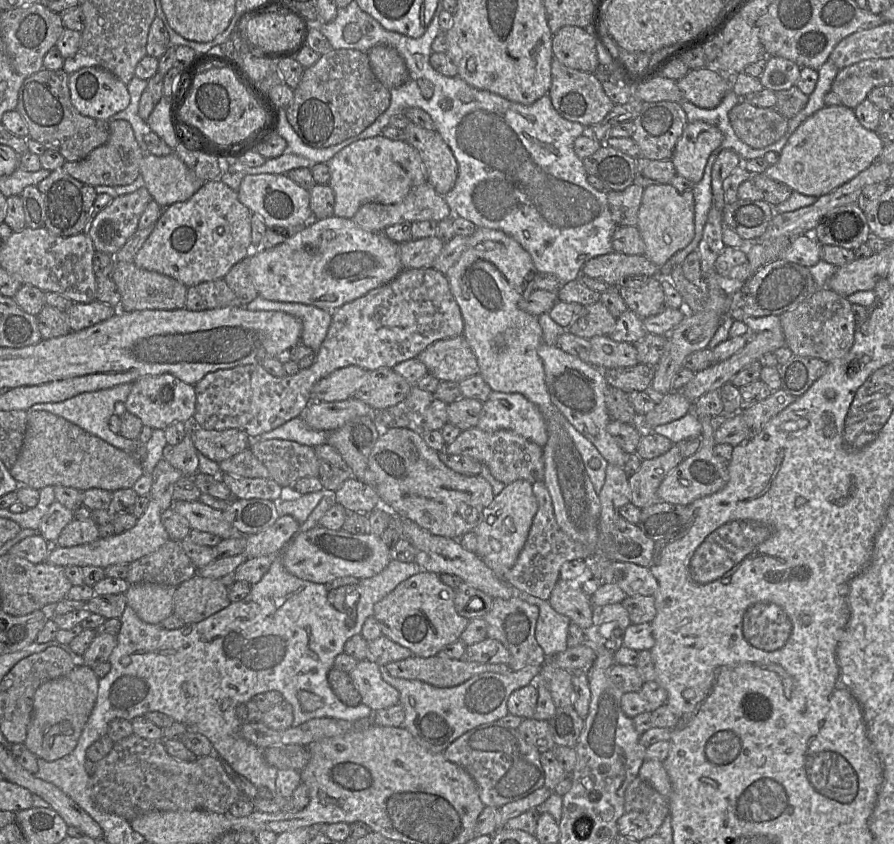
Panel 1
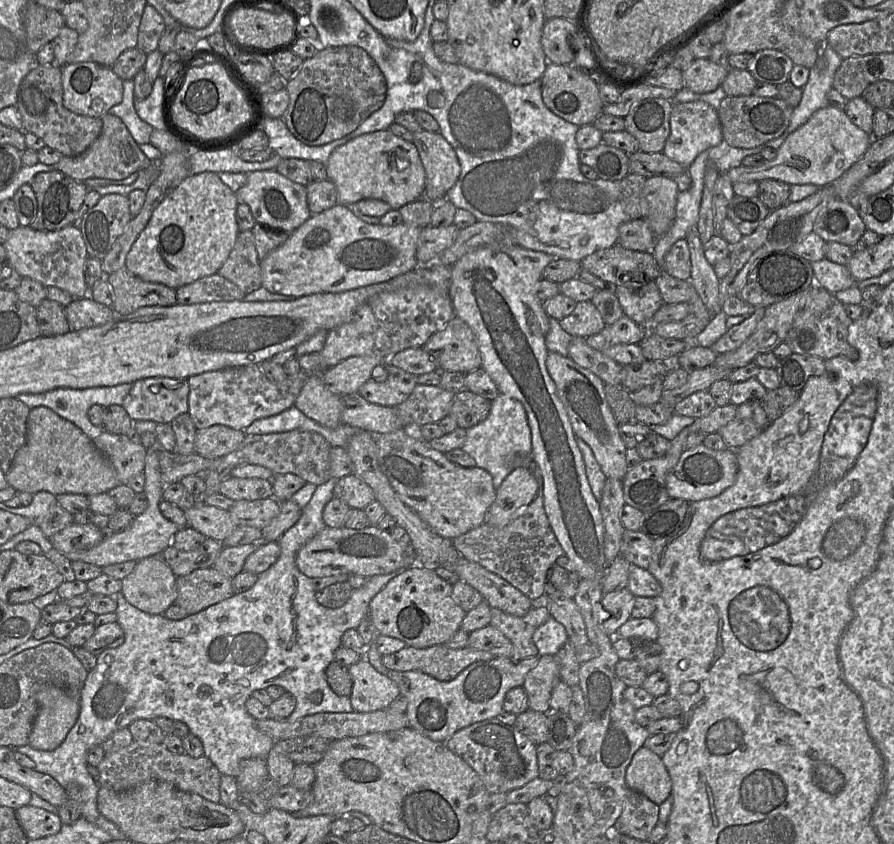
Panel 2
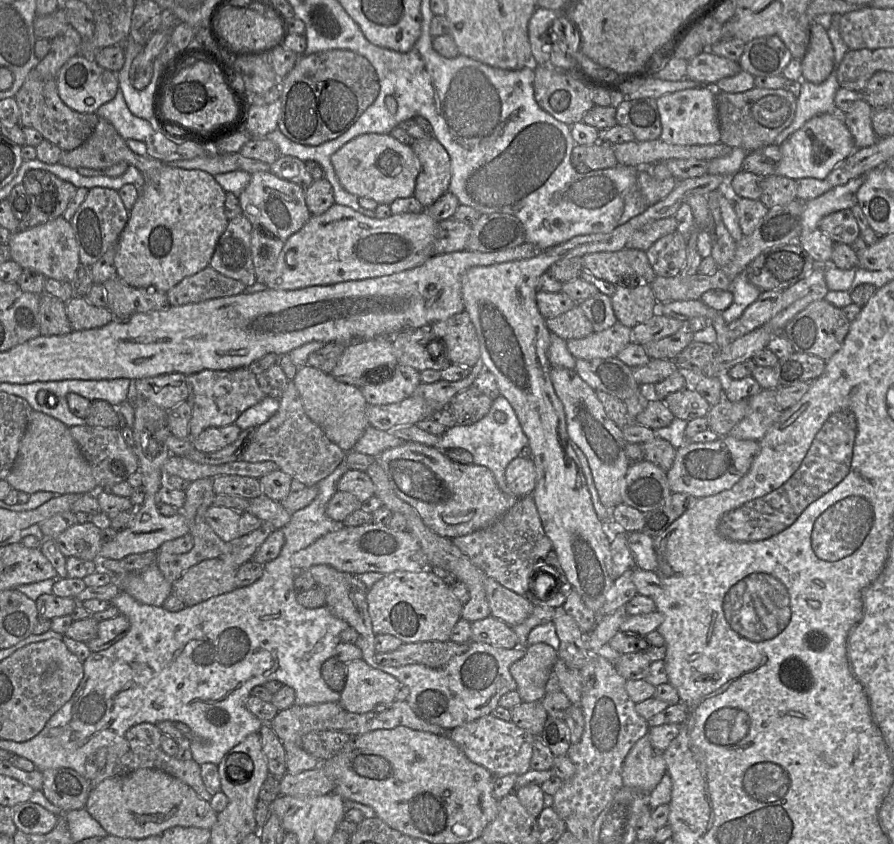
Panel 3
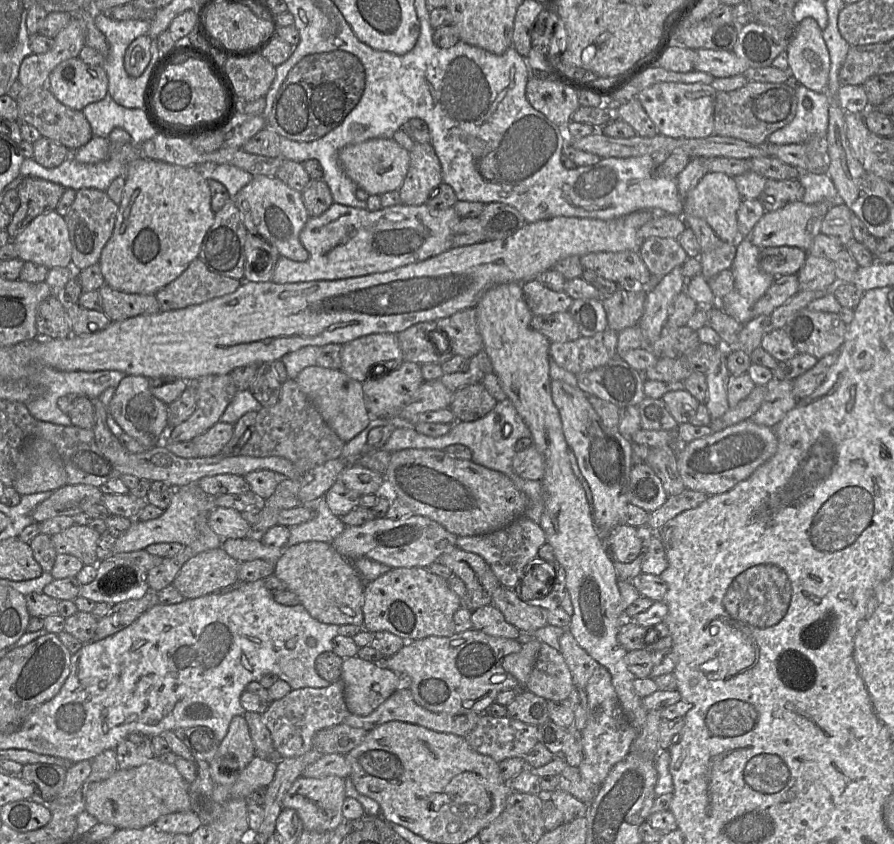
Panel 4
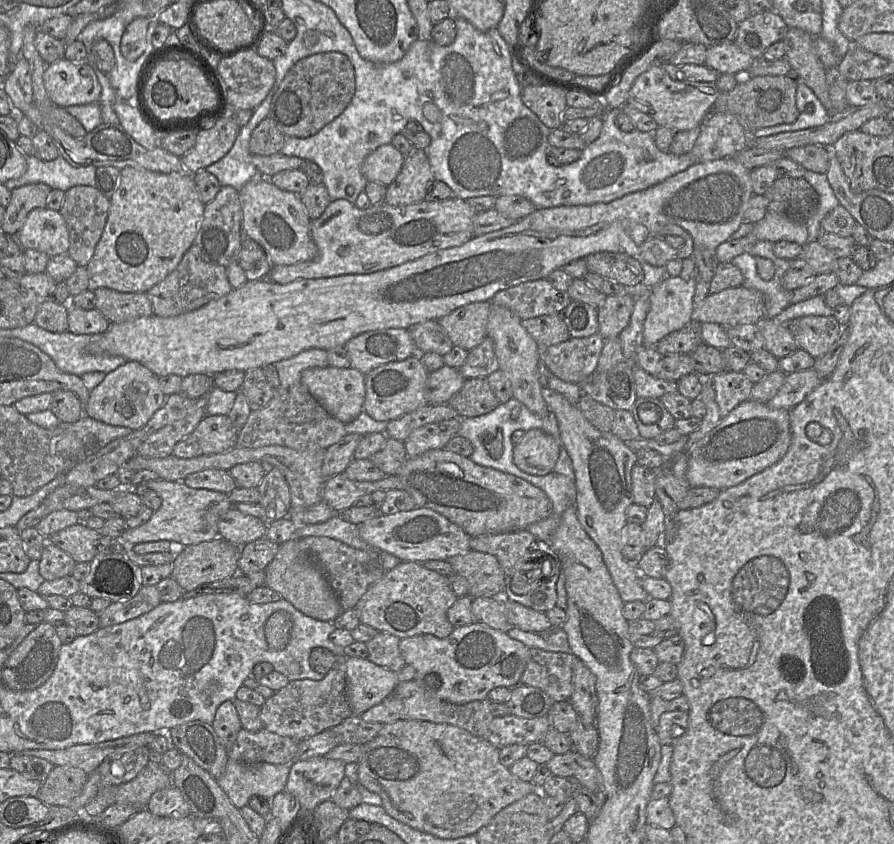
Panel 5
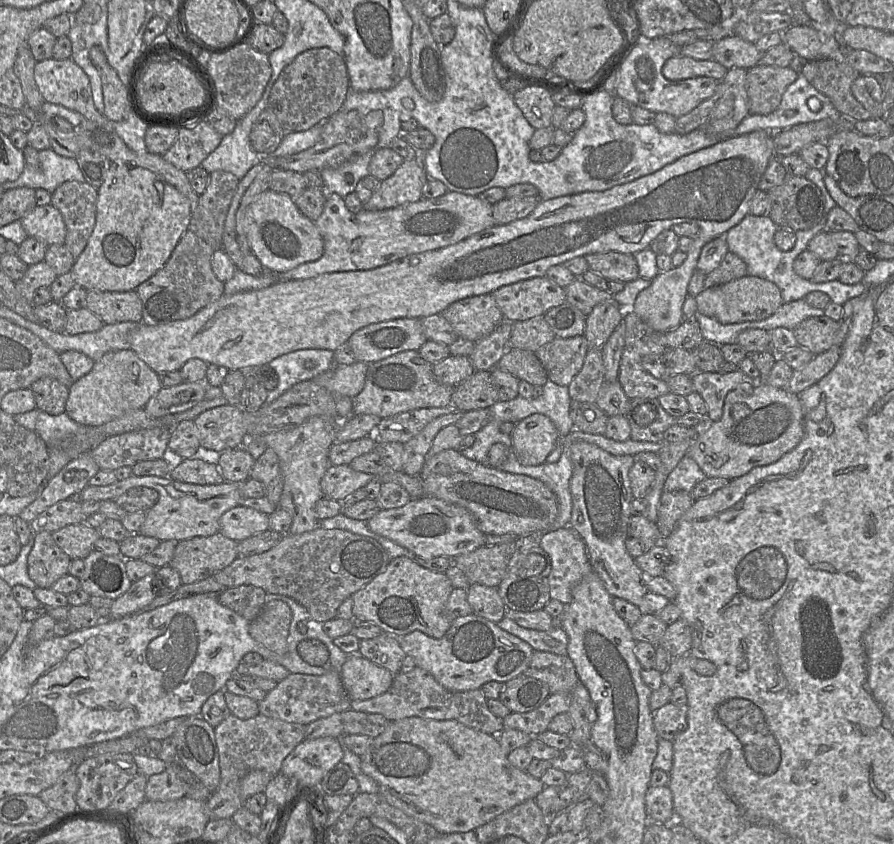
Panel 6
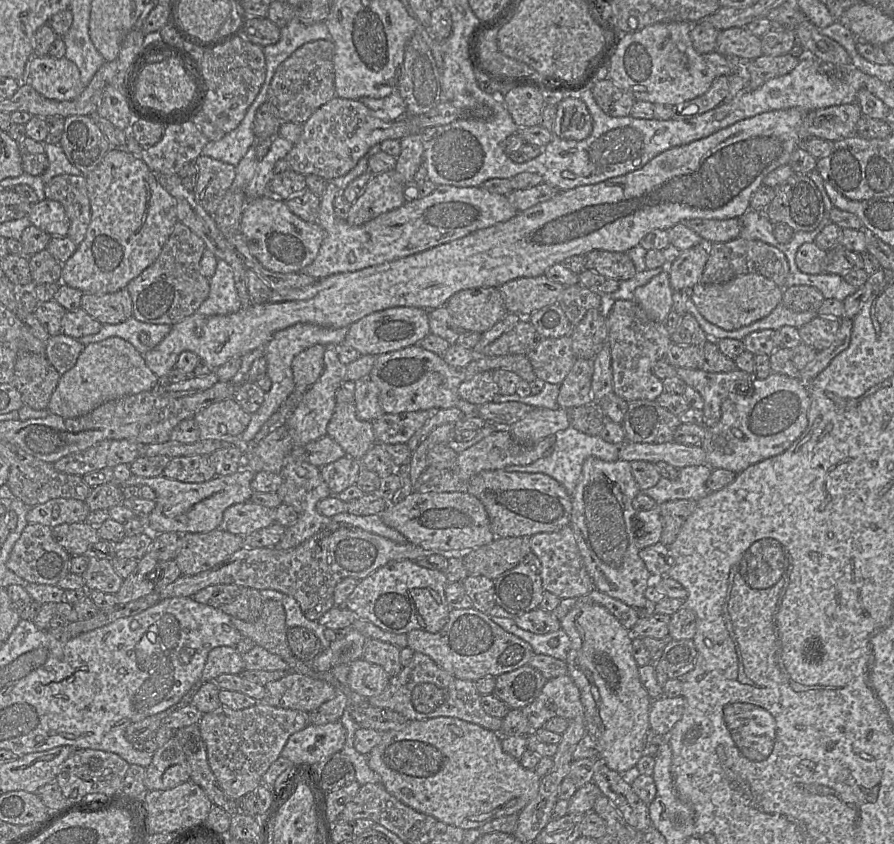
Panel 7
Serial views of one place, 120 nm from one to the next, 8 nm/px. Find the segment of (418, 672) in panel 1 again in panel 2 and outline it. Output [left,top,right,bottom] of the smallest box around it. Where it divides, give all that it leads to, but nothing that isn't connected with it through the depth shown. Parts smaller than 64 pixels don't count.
[381,644,495,680]

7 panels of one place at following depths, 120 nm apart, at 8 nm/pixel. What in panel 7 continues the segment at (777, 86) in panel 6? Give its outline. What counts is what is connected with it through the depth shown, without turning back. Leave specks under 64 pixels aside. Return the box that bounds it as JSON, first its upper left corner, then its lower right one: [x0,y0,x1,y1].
[748,53,799,90]

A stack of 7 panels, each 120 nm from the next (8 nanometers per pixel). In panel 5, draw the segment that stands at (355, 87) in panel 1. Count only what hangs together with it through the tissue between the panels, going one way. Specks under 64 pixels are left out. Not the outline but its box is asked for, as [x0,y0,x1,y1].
[268,52,355,138]

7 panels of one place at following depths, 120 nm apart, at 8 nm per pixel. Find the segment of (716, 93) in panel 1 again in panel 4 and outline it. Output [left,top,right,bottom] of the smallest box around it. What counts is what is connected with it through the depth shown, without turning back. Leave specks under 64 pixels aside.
[694,49,748,78]

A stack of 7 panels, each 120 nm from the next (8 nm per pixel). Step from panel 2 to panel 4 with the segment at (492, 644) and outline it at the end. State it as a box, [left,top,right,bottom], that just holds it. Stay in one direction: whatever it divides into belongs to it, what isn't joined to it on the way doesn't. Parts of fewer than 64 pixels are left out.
[471,604,520,640]

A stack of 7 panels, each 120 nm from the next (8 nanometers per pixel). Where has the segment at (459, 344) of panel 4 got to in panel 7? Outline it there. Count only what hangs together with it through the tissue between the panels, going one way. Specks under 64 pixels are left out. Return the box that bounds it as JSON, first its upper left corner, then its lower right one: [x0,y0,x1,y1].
[444,287,507,334]

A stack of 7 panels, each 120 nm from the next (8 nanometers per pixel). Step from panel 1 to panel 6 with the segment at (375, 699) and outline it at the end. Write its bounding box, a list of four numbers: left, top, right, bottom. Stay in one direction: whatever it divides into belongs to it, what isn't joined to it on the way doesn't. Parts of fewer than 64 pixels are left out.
[340,655,394,700]

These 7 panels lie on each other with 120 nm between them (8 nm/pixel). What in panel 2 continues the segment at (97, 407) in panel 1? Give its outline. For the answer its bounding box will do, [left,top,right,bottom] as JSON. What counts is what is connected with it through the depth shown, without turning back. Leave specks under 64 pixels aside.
[16,383,132,440]

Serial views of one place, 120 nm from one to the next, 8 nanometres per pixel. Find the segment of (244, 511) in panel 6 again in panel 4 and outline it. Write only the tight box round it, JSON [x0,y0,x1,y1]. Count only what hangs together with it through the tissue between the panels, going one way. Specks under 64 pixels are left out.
[208,507,251,539]

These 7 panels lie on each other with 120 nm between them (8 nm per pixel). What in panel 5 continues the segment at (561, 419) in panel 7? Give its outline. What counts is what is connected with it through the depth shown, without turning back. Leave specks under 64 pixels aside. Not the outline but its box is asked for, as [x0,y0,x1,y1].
[514,429,561,476]

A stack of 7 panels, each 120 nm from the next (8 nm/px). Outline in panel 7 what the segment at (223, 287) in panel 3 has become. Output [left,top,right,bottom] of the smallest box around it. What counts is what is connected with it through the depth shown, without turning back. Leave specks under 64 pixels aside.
[126,221,210,325]

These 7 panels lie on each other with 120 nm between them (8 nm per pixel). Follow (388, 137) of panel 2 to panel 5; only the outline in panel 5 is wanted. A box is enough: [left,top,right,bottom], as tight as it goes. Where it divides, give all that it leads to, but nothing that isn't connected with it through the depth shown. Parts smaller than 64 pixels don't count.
[361,143,405,185]

